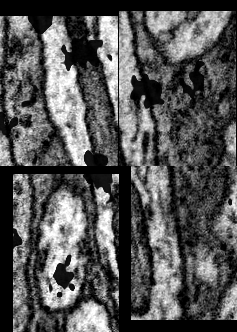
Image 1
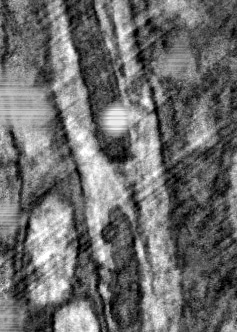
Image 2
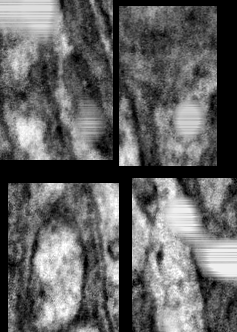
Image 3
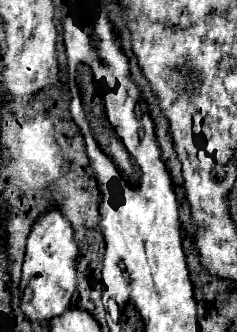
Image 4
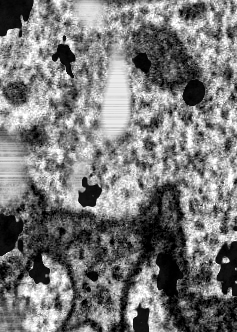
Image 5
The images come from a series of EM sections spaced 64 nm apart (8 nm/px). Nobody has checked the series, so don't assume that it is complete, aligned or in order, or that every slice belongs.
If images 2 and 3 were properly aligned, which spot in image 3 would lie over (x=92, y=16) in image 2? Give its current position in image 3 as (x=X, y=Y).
(x=86, y=9)

